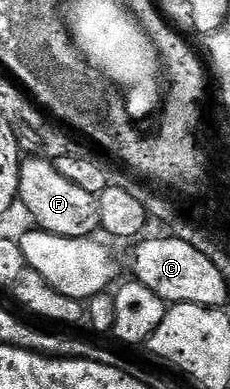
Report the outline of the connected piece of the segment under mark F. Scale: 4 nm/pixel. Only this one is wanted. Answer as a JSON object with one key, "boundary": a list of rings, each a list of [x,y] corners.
{"boundary":[[[27,157],[18,168],[17,201],[34,217],[33,225],[50,234],[65,238],[88,238],[95,233],[95,223],[91,221],[96,210],[95,199],[84,188],[72,184],[55,168],[49,158]]]}

